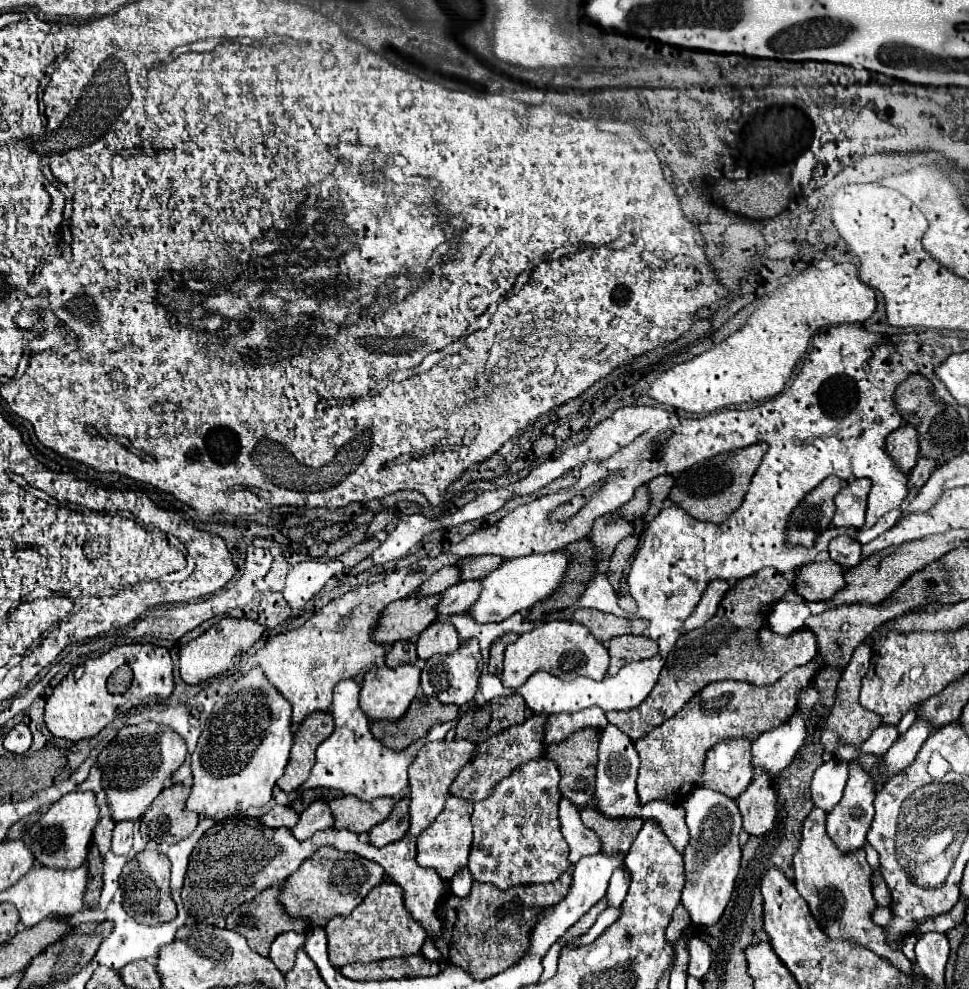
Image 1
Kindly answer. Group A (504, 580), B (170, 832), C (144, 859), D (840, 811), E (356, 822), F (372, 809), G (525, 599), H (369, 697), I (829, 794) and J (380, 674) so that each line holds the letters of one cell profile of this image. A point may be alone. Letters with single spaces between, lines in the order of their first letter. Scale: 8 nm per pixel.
A G
B
C
D
E F
H J
I

